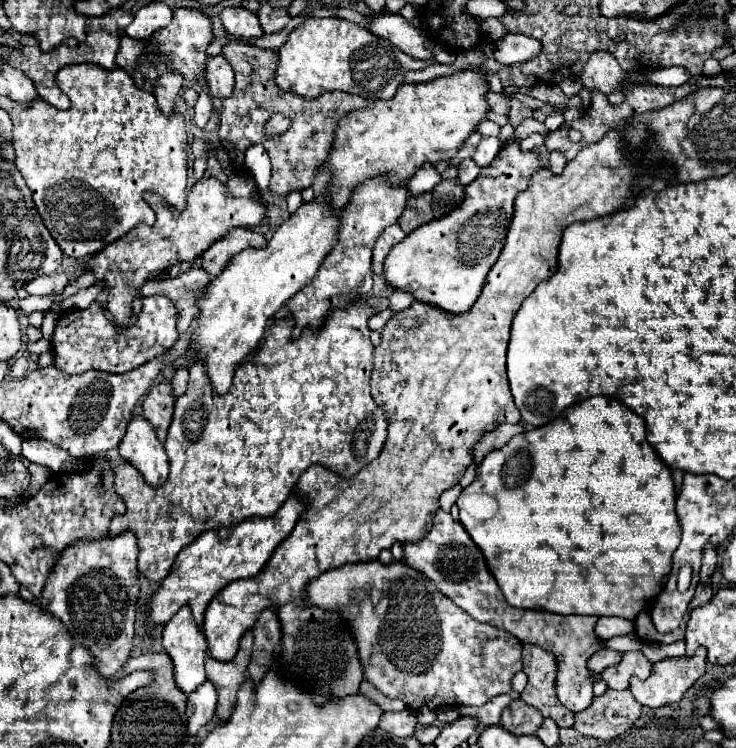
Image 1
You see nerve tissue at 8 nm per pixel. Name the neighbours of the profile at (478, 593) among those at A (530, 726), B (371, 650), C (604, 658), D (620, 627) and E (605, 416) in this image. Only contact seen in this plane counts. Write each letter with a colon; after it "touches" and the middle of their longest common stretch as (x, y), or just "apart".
A: apart
B: touches (458, 605)
C: touches (590, 656)
D: touches (596, 633)
E: touches (502, 591)

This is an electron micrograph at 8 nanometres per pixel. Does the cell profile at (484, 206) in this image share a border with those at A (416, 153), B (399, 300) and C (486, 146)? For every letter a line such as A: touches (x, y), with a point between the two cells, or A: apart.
A: apart
B: touches (406, 290)
C: touches (494, 159)

